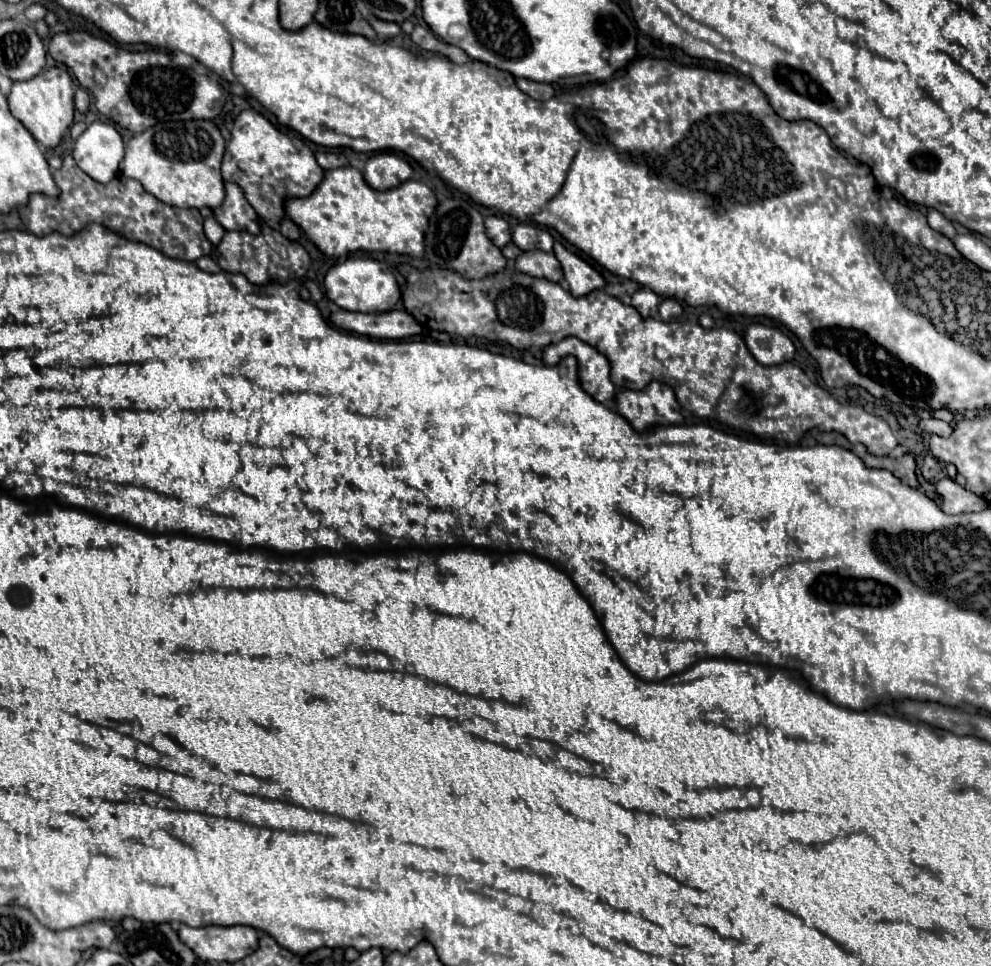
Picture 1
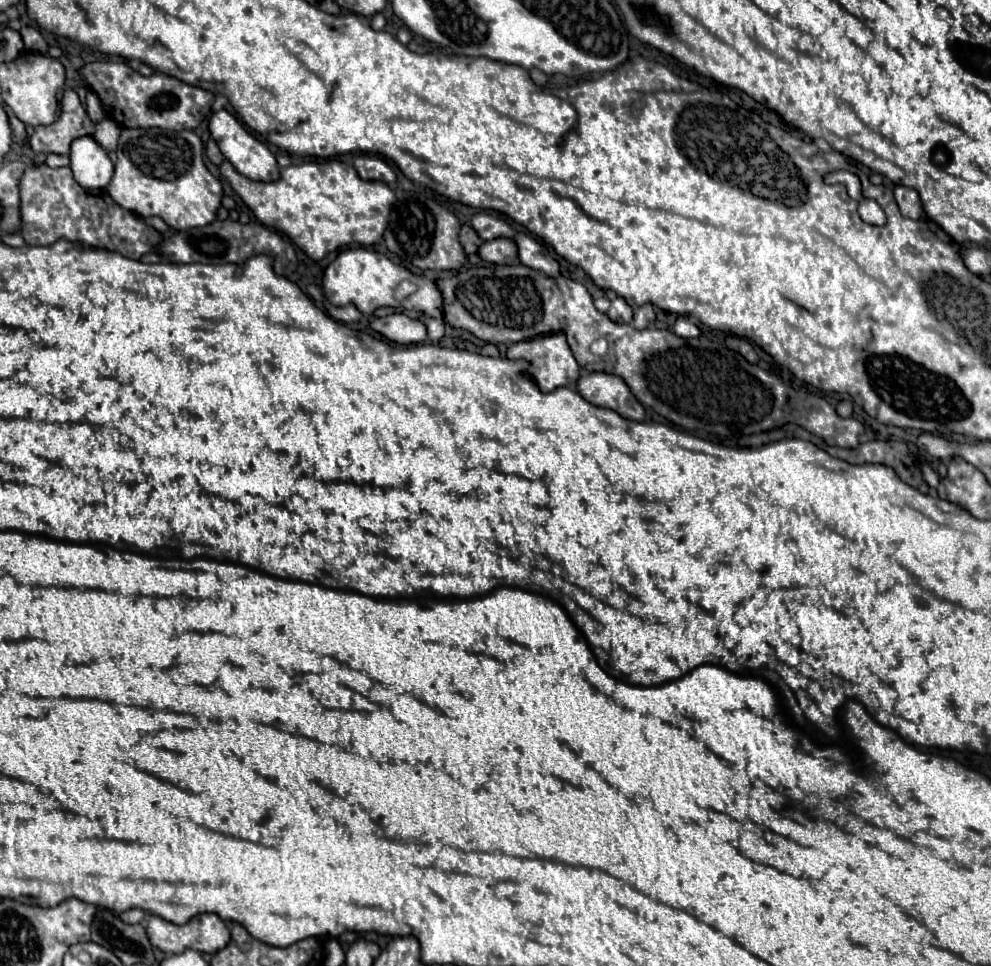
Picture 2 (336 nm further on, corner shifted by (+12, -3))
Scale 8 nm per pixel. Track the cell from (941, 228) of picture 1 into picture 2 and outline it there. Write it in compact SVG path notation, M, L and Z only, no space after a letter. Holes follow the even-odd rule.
M896 186L894 188L894 198L900 206L900 212L912 220L922 220L924 218L924 210L920 206L920 198L918 192L914 188L906 188L906 186Z

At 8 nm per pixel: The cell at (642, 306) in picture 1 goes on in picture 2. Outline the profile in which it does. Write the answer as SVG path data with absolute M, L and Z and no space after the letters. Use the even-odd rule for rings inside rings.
M616 298L606 314L608 314L610 320L614 320L614 322L626 322L626 324L632 322L632 308L628 306L628 302L626 302L624 298Z

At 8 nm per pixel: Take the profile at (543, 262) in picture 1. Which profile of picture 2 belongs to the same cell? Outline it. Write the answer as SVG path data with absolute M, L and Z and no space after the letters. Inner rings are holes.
M496 238L490 242L484 242L480 246L480 258L490 262L490 264L512 264L514 260L518 260L518 252L516 252L516 242L508 240L508 238Z

